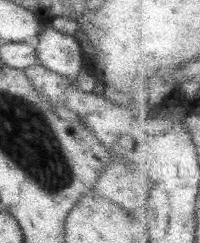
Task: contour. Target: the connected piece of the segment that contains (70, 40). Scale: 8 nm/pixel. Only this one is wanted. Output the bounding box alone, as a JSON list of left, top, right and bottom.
[33,25,83,81]

